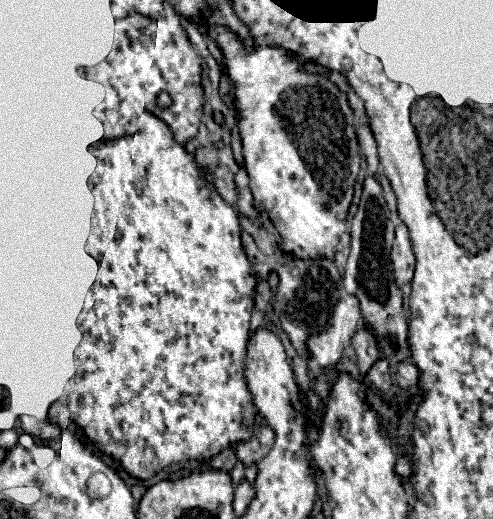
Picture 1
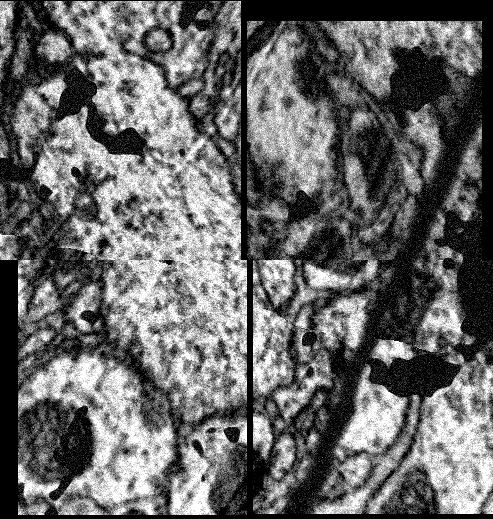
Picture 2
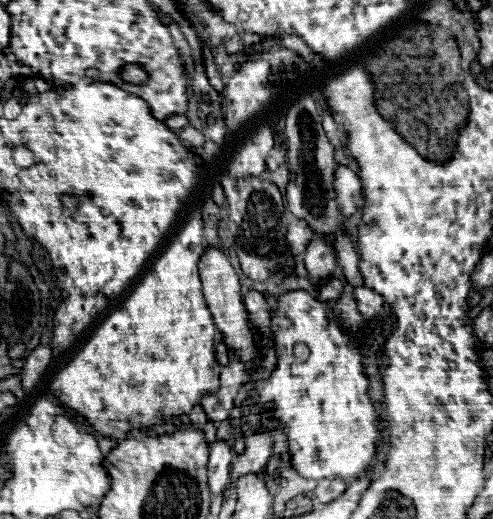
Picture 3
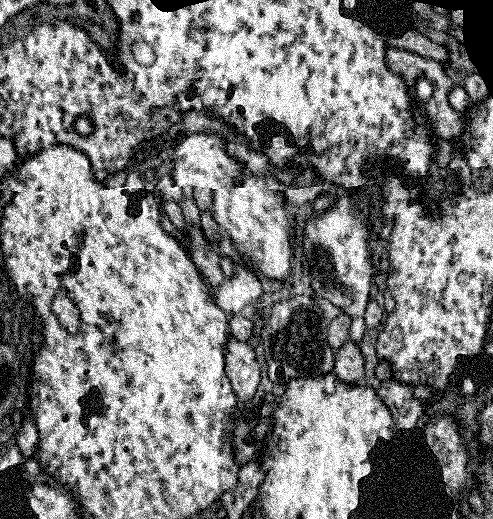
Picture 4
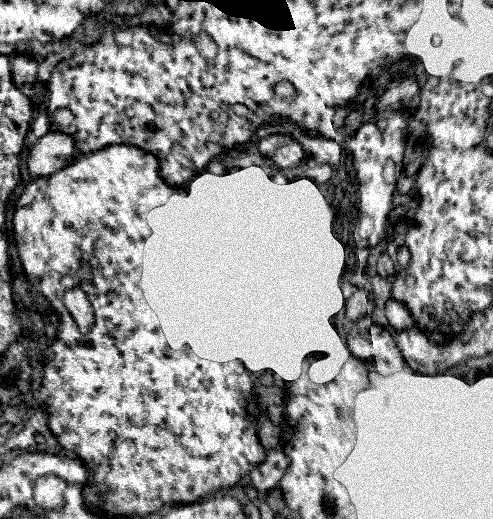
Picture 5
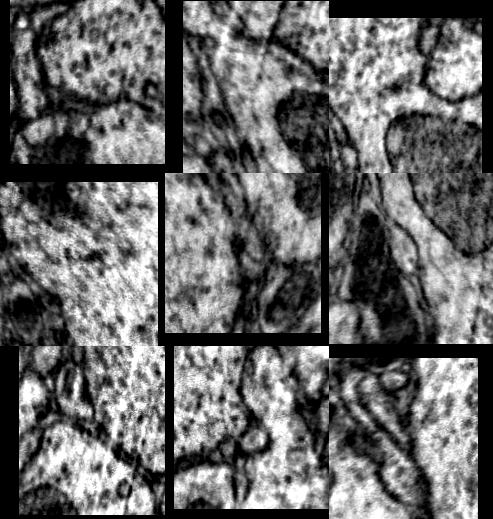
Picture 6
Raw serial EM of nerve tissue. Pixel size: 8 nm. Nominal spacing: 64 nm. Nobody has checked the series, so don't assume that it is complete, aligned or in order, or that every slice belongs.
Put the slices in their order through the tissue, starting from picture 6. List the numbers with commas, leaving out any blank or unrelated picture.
6, 1, 3, 2, 4, 5

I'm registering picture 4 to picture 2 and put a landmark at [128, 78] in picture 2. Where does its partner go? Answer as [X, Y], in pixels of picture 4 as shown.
[63, 172]

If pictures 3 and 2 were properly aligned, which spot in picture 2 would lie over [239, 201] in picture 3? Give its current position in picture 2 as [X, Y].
[296, 240]

